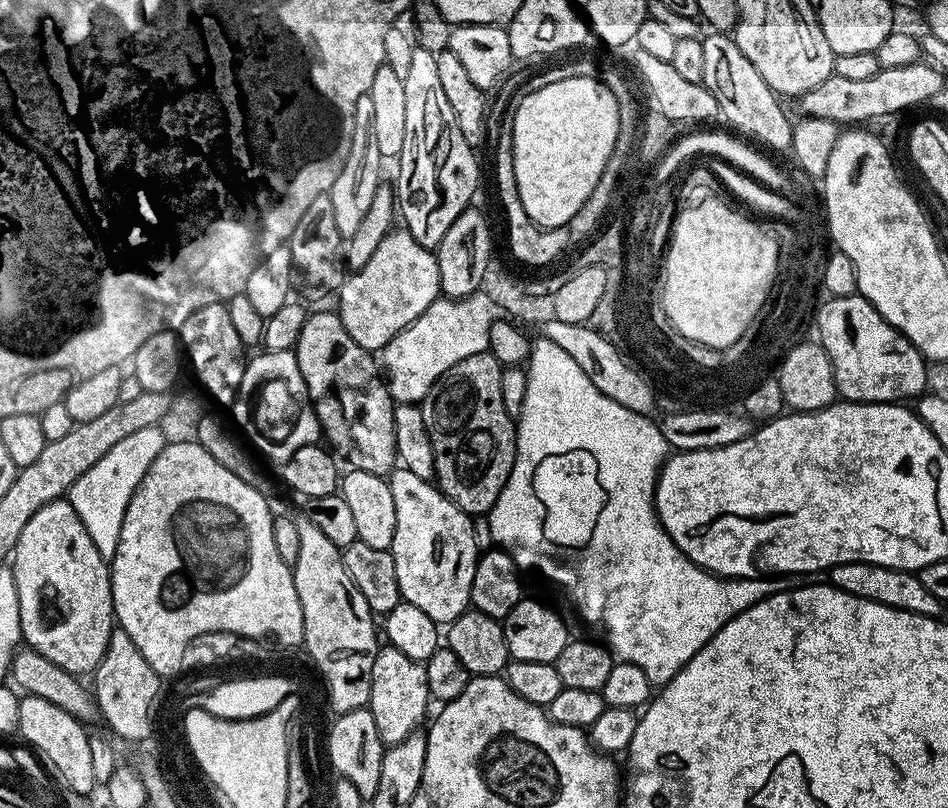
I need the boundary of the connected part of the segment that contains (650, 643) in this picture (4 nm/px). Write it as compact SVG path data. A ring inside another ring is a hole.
M540 338L533 343L526 362L526 371L526 402L516 424L514 468L510 470L510 478L506 478L506 486L502 486L502 494L498 494L498 502L494 502L491 512L487 513L490 534L499 547L512 555L516 567L525 577L533 576L534 579L541 580L546 587L561 592L590 627L601 628L604 631L603 643L617 661L625 660L641 668L653 686L666 685L678 675L682 666L686 666L686 662L690 662L690 658L694 658L694 654L698 654L698 650L702 650L702 646L706 646L706 642L710 642L710 638L714 638L714 634L718 634L718 630L722 630L722 626L726 626L726 622L730 622L759 600L764 600L773 592L786 592L790 588L805 588L821 583L820 572L784 574L779 578L729 578L715 576L714 573L697 566L690 558L686 558L686 554L682 554L682 550L678 550L670 534L666 534L660 516L656 513L656 478L670 452L666 438L660 433L659 423L652 416L643 416L634 410L628 410L626 406L614 402L614 398L606 398L606 394L602 394L602 390L598 390L598 386L594 386L594 382L586 378L582 366L578 366L578 362L574 362L574 358L570 358L570 354L562 350L562 346L556 346L550 340Z

